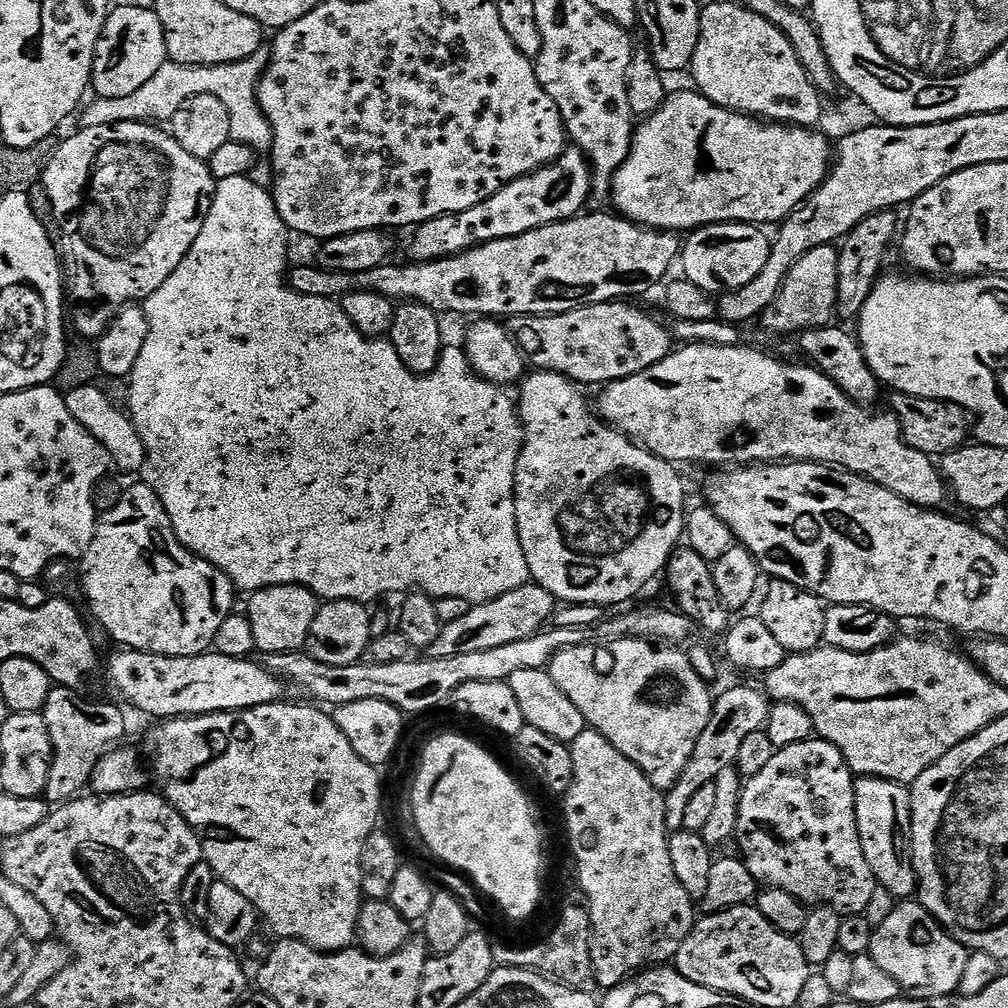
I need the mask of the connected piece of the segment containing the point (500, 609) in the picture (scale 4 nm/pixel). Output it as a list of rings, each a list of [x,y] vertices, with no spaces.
[[[535,582],[523,584],[518,586],[518,590],[510,590],[510,594],[502,594],[485,604],[474,604],[464,617],[443,625],[438,638],[434,638],[426,650],[427,659],[454,658],[458,654],[494,650],[498,646],[507,646],[509,642],[522,642],[522,638],[530,638],[537,632],[545,631],[557,607],[556,597],[550,595],[543,586]]]

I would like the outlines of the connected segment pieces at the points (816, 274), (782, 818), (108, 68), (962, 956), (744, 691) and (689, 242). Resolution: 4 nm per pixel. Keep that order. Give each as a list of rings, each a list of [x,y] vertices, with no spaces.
[[[833,245],[818,246],[807,252],[790,270],[778,298],[764,311],[762,324],[772,332],[799,334],[808,328],[827,328],[836,316],[839,251]]]
[[[813,738],[806,742],[798,742],[794,746],[777,748],[776,753],[758,770],[758,774],[747,777],[743,781],[744,789],[740,792],[740,805],[736,808],[736,836],[740,839],[739,855],[744,865],[754,874],[754,878],[769,888],[782,888],[788,894],[794,894],[796,898],[809,906],[823,906],[832,908],[841,914],[864,914],[870,906],[870,897],[878,887],[874,874],[870,870],[870,862],[866,862],[866,854],[862,850],[862,842],[858,834],[858,822],[856,821],[856,780],[852,767],[846,762],[842,750],[830,742]]]
[[[128,4],[125,8],[113,7],[98,38],[91,91],[96,91],[95,95],[101,100],[126,98],[134,94],[134,90],[146,86],[146,82],[150,82],[150,78],[158,74],[158,70],[167,60],[164,27],[156,11],[151,7],[139,8],[136,4]]]
[[[900,902],[896,909],[886,918],[886,922],[875,925],[876,933],[870,942],[870,954],[886,974],[894,977],[898,982],[901,993],[917,1000],[929,1000],[930,998],[942,998],[943,996],[955,996],[960,991],[962,974],[966,971],[966,962],[970,952],[959,940],[945,932],[944,927],[932,917],[924,905],[919,902]]]
[[[740,684],[737,688],[728,688],[721,696],[719,693],[715,697],[710,722],[706,722],[706,730],[702,730],[702,738],[698,738],[698,746],[694,746],[694,754],[690,754],[690,762],[686,762],[686,770],[682,770],[682,778],[674,782],[674,786],[664,797],[669,833],[683,829],[686,810],[696,791],[701,786],[719,781],[719,776],[728,767],[736,764],[738,750],[742,750],[745,738],[749,734],[761,731],[767,724],[770,701],[759,687],[756,688]]]
[[[711,224],[698,228],[683,241],[683,279],[694,282],[709,294],[737,292],[742,286],[754,282],[766,266],[772,253],[772,240],[763,227],[755,224]]]

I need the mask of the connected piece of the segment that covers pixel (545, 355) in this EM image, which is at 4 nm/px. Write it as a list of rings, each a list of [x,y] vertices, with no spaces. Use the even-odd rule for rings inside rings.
[[[627,299],[587,304],[553,316],[509,316],[506,327],[521,352],[536,352],[537,369],[561,372],[581,386],[607,386],[615,380],[642,374],[642,370],[650,370],[650,366],[674,351],[669,325],[667,328],[646,309]]]

